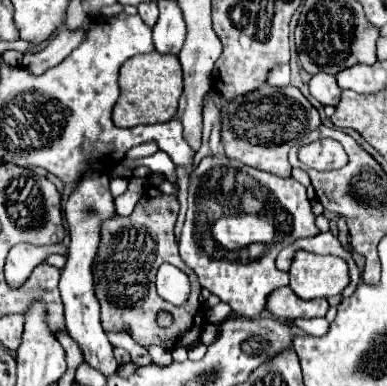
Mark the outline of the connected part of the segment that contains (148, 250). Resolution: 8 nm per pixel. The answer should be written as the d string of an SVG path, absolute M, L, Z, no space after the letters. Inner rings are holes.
M148 186L130 216L114 214L112 218L106 218L100 226L100 246L94 262L102 262L102 266L94 268L94 290L102 306L102 326L106 332L124 332L128 328L134 342L144 348L154 344L166 350L174 350L176 346L192 346L200 340L204 328L204 312L202 304L198 304L198 294L202 286L194 270L182 262L174 236L178 210L180 204L174 196L162 194L156 186ZM164 262L178 266L190 276L192 292L190 300L184 306L174 306L162 300L156 292L156 270ZM160 310L174 316L174 324L170 328L160 328L156 324L156 314Z

